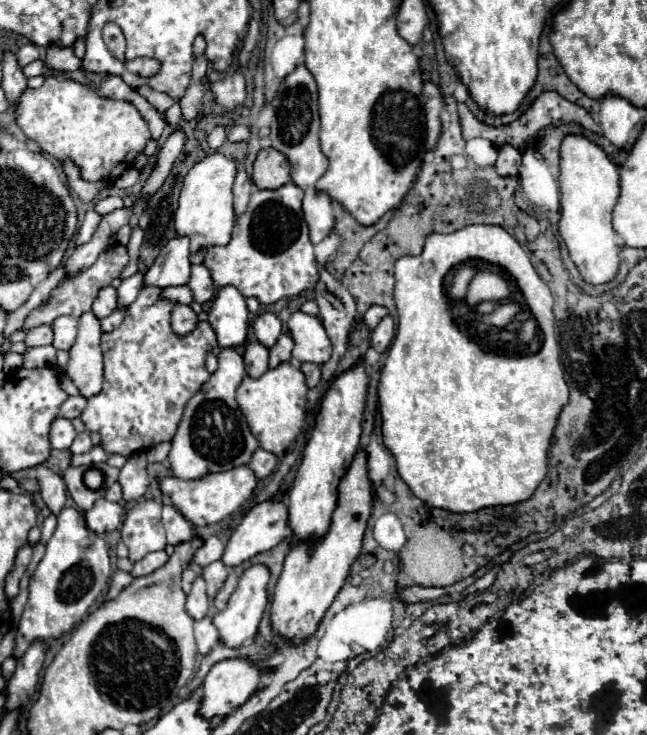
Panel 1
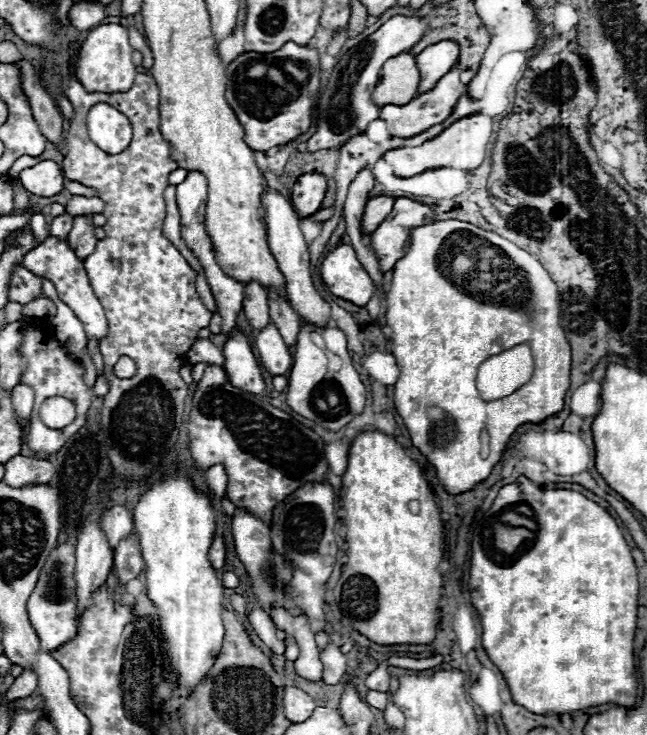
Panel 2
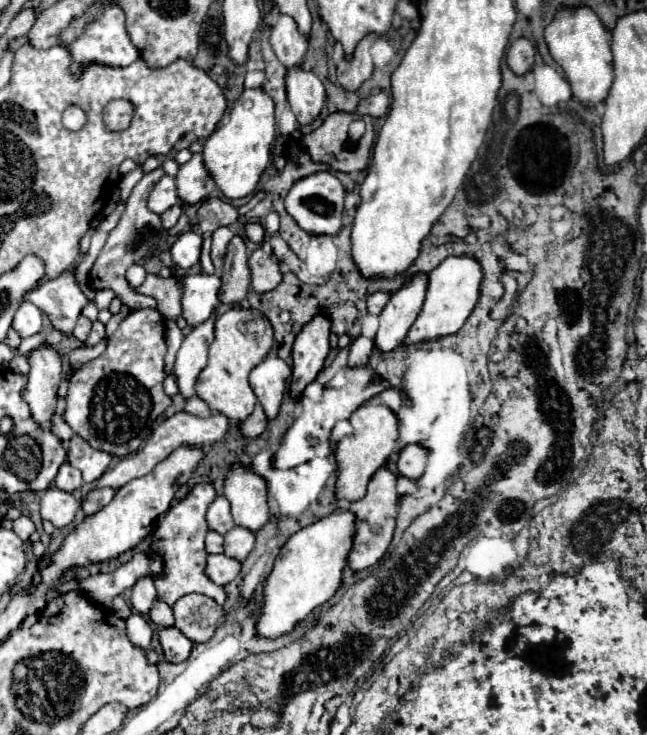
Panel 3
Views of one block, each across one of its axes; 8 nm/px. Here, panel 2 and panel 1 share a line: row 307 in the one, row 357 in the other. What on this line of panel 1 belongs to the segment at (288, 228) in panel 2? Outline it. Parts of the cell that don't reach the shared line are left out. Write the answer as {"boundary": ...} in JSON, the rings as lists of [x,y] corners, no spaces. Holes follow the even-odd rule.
{"boundary":[[[294,312],[288,320],[288,330],[294,340],[294,360],[324,364],[330,358],[330,340],[320,318],[308,316],[304,312]]]}

